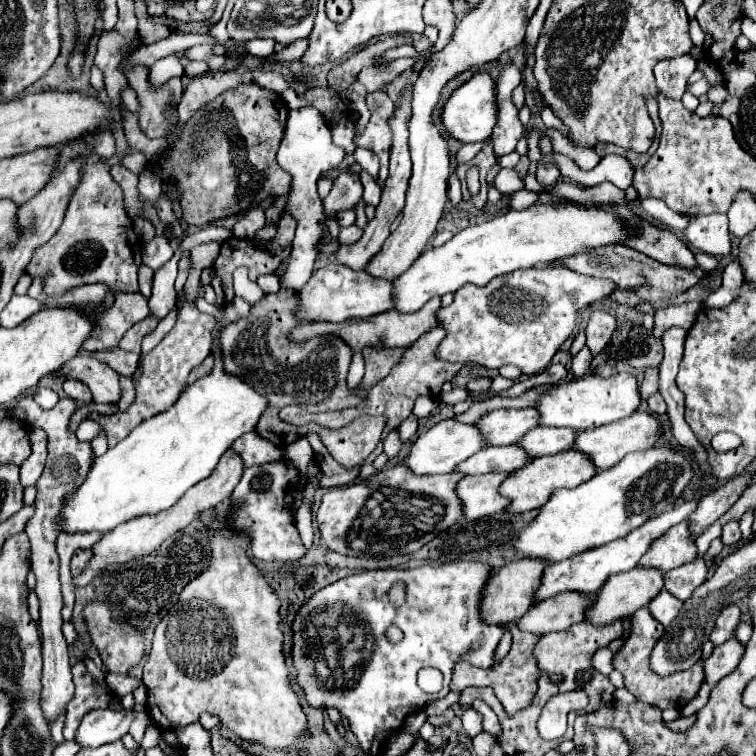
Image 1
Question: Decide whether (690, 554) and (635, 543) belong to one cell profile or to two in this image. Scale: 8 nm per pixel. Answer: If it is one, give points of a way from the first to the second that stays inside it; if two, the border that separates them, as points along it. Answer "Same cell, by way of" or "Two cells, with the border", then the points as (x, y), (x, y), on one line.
Two cells, with the border (638, 566), (640, 558), (643, 558), (643, 555), (647, 553), (652, 542), (655, 542), (656, 538), (663, 536), (672, 526), (679, 524)

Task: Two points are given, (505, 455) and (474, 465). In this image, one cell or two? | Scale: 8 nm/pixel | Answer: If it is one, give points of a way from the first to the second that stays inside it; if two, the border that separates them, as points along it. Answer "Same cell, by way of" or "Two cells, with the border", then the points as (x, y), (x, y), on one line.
Same cell, by way of (489, 454)

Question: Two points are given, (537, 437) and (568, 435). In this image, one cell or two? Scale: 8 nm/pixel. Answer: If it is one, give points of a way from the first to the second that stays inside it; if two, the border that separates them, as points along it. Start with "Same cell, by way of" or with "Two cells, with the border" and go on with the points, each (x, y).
Same cell, by way of (551, 433)

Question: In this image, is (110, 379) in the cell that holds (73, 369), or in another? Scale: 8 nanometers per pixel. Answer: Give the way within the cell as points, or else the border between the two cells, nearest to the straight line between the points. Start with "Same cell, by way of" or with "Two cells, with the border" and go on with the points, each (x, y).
Same cell, by way of (92, 375)

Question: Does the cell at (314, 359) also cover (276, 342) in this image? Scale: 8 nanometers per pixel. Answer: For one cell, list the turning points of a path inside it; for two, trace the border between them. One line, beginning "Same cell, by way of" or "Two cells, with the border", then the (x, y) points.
Same cell, by way of (288, 371)

